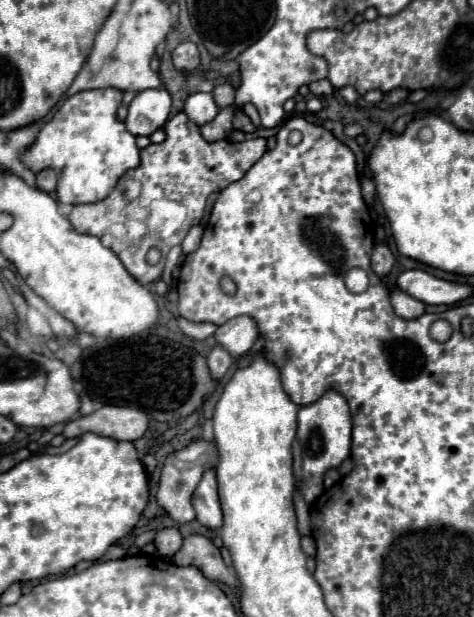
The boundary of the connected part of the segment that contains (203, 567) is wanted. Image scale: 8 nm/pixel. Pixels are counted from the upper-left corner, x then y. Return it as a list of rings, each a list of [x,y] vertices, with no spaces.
[[[190,535],[184,539],[182,551],[178,551],[172,559],[174,565],[192,565],[198,567],[204,577],[210,581],[222,581],[228,585],[238,585],[238,577],[224,565],[220,549],[204,535]]]

